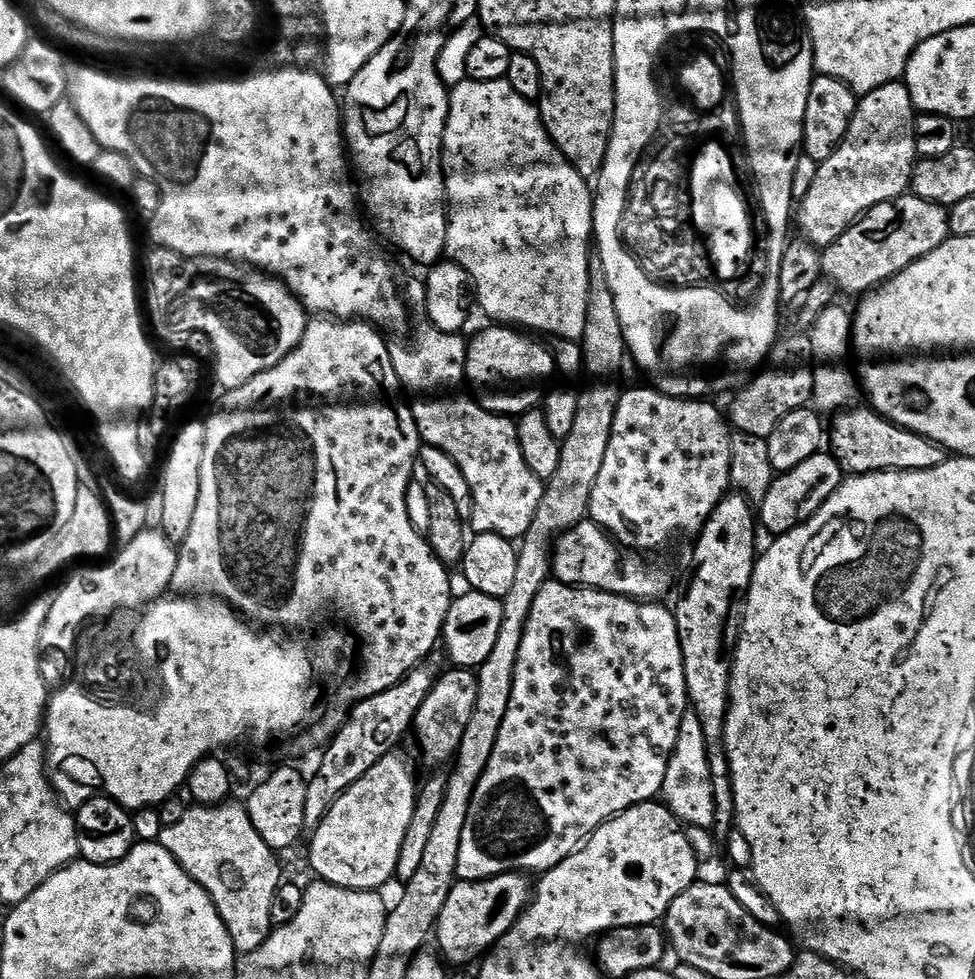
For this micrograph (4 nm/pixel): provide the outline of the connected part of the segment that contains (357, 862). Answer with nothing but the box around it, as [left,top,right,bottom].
[308,752,418,892]

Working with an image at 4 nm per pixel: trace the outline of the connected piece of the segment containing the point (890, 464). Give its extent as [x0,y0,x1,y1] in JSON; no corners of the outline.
[826,407,950,476]

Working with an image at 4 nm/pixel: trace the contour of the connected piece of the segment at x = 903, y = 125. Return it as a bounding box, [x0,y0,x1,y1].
[795,82,916,250]

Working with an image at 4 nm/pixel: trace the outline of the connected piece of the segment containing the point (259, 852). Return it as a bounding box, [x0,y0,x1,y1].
[158,803,282,954]

